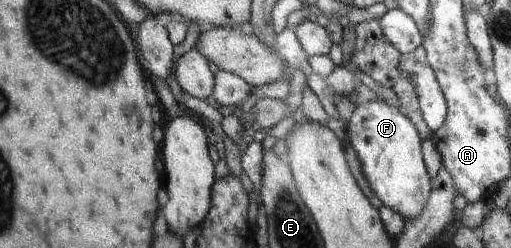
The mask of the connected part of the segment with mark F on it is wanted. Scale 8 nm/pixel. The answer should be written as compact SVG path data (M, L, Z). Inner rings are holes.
M383 99L357 104L346 123L348 143L356 151L375 196L404 220L418 218L429 200L430 184L422 162L417 126L396 106Z

